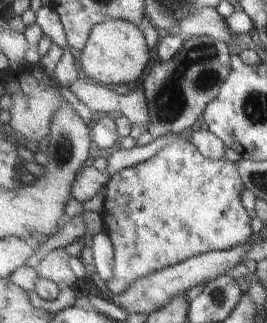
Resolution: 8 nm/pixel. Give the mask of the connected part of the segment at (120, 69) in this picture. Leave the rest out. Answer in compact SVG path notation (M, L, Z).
M109 19L94 27L86 47L79 55L79 75L96 85L115 89L118 85L136 84L146 76L150 63L150 50L144 33L133 23L126 20Z

